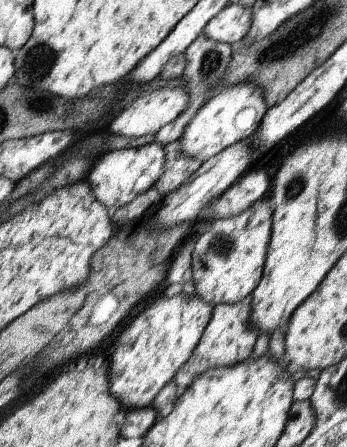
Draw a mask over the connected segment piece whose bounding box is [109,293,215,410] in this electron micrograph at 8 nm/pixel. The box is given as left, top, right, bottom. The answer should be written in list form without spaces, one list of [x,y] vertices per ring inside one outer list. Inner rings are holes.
[[[196,294],[160,295],[120,332],[112,365],[109,366],[109,391],[124,409],[141,409],[152,405],[162,387],[175,378],[178,369],[192,356],[210,322],[214,307]]]

